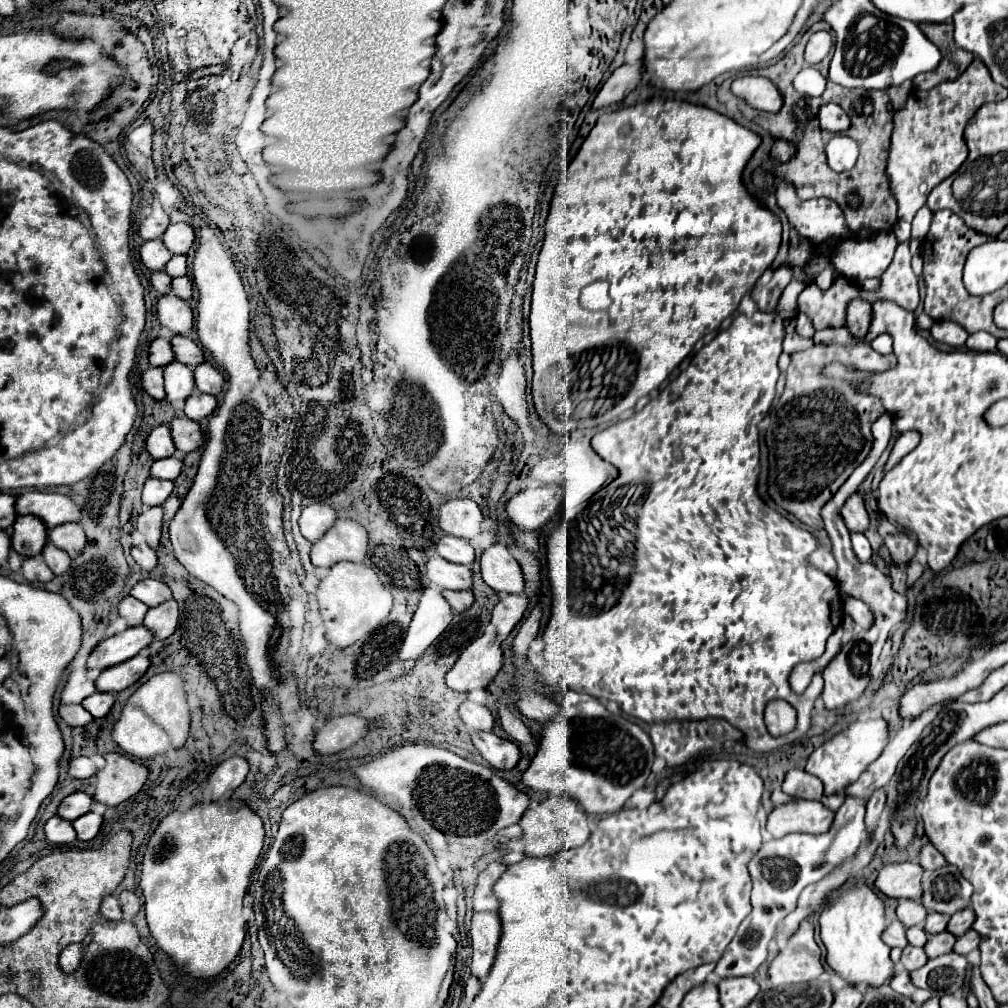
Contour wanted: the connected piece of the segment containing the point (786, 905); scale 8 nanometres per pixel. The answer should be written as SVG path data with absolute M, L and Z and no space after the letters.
M846 796L844 804L836 812L836 818L832 822L832 828L820 836L812 834L790 834L786 838L770 840L762 844L758 854L750 860L748 872L752 878L752 912L750 916L740 924L734 940L728 944L724 956L716 964L714 976L726 978L726 976L752 976L756 968L766 960L768 956L768 942L776 934L776 926L780 920L784 920L794 908L798 894L822 876L830 874L836 866L842 862L852 860L860 844L866 840L864 830L864 812L866 804L860 798Z

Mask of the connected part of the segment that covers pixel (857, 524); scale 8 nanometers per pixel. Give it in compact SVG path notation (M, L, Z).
M854 492L846 502L852 502L852 504L844 504L842 506L842 516L844 516L844 522L848 526L850 532L866 532L868 528L868 512L864 508L864 496L860 492Z

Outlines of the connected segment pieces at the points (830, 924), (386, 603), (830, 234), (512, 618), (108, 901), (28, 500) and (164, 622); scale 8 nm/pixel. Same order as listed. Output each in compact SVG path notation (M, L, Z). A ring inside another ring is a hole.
M860 880L860 884L854 884L848 890L844 890L836 898L836 902L832 906L824 906L824 910L822 910L822 914L820 914L818 920L820 920L820 928L822 928L822 942L824 942L826 950L828 950L828 964L846 982L850 982L850 984L862 984L862 982L866 982L870 986L880 986L880 984L884 984L894 974L894 964L890 960L890 946L884 944L884 940L882 940L882 932L884 932L884 928L888 928L886 898L880 896L864 880Z
M338 562L330 568L328 576L318 586L318 610L326 626L326 640L336 648L346 648L358 642L364 634L372 632L390 612L392 594L380 582L378 574L354 562Z
M784 182L776 190L776 200L796 232L812 242L824 242L826 238L852 237L842 208L829 198L802 201L796 196L796 190L788 186L788 182Z
M508 594L494 606L490 622L496 626L498 640L504 640L512 632L512 628L522 620L526 604L528 604L528 600L524 596Z
M106 896L104 902L102 902L102 906L100 906L100 910L102 910L102 914L108 920L122 920L124 918L122 916L122 908L118 904L118 898L114 898L114 896Z
M40 490L20 494L16 498L14 508L16 508L18 516L32 514L32 516L40 518L48 530L52 530L54 526L60 526L60 524L80 522L80 518L82 518L80 508L68 496L40 492Z
M168 600L156 608L150 608L144 626L154 634L154 640L166 640L174 634L178 626L178 604L176 600Z

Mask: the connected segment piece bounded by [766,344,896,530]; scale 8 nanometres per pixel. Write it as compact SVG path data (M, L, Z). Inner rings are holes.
M814 344L804 352L792 354L792 362L788 366L786 376L786 390L782 392L780 400L772 408L772 422L766 430L766 444L770 448L770 476L768 476L768 492L782 506L786 512L794 514L800 522L804 522L810 530L822 528L822 506L834 496L834 492L846 482L846 478L858 468L872 448L872 424L884 414L884 406L880 404L878 396L860 394L856 388L844 380L830 380L824 376L824 366L840 362L846 368L856 372L886 372L896 366L896 356L882 356L870 346L854 344L850 348L840 344Z

